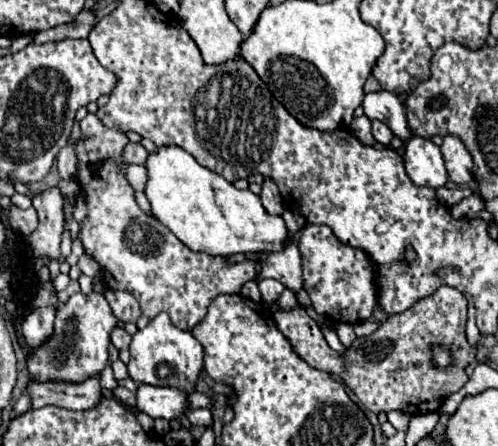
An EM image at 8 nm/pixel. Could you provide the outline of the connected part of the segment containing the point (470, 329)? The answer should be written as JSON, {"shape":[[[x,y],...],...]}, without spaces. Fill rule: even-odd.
{"shape":[[[472,307],[468,309],[468,327],[466,327],[466,335],[468,335],[468,343],[470,343],[472,347],[476,347],[478,341],[480,341],[480,331],[478,331],[478,327],[476,327],[476,323],[474,323],[474,309],[472,309]]]}

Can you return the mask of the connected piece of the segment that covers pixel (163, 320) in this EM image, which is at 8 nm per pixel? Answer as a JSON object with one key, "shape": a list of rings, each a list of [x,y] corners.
{"shape":[[[168,313],[156,315],[144,329],[132,335],[128,373],[136,383],[178,387],[182,391],[192,391],[202,367],[204,367],[204,347],[190,331],[174,327]]]}

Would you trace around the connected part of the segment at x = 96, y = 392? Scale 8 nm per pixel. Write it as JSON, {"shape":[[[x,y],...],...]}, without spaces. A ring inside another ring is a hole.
{"shape":[[[96,377],[82,383],[30,383],[26,391],[32,397],[32,407],[56,405],[64,409],[92,409],[102,399],[102,387]]]}

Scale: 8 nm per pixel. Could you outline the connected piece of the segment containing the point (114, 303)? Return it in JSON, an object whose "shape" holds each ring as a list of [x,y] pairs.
{"shape":[[[106,291],[106,299],[112,307],[112,313],[116,315],[116,319],[120,319],[122,323],[136,323],[138,317],[141,316],[141,307],[138,301],[126,293],[126,291]]]}

